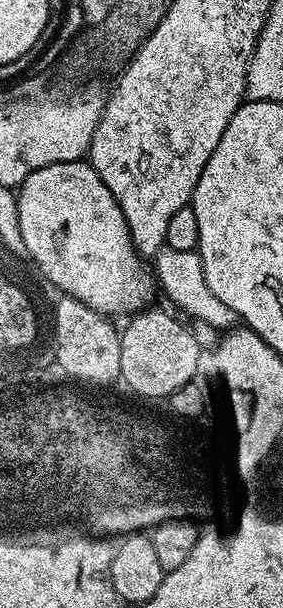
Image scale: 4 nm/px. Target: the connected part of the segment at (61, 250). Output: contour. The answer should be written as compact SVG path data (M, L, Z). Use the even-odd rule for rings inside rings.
M85 159L60 162L36 170L17 189L20 234L24 238L29 259L38 263L38 268L59 288L58 292L78 299L101 312L107 318L117 318L121 312L133 314L155 303L155 274L144 265L143 257L134 249L128 230L128 222L112 198L112 190L104 186L100 174Z

